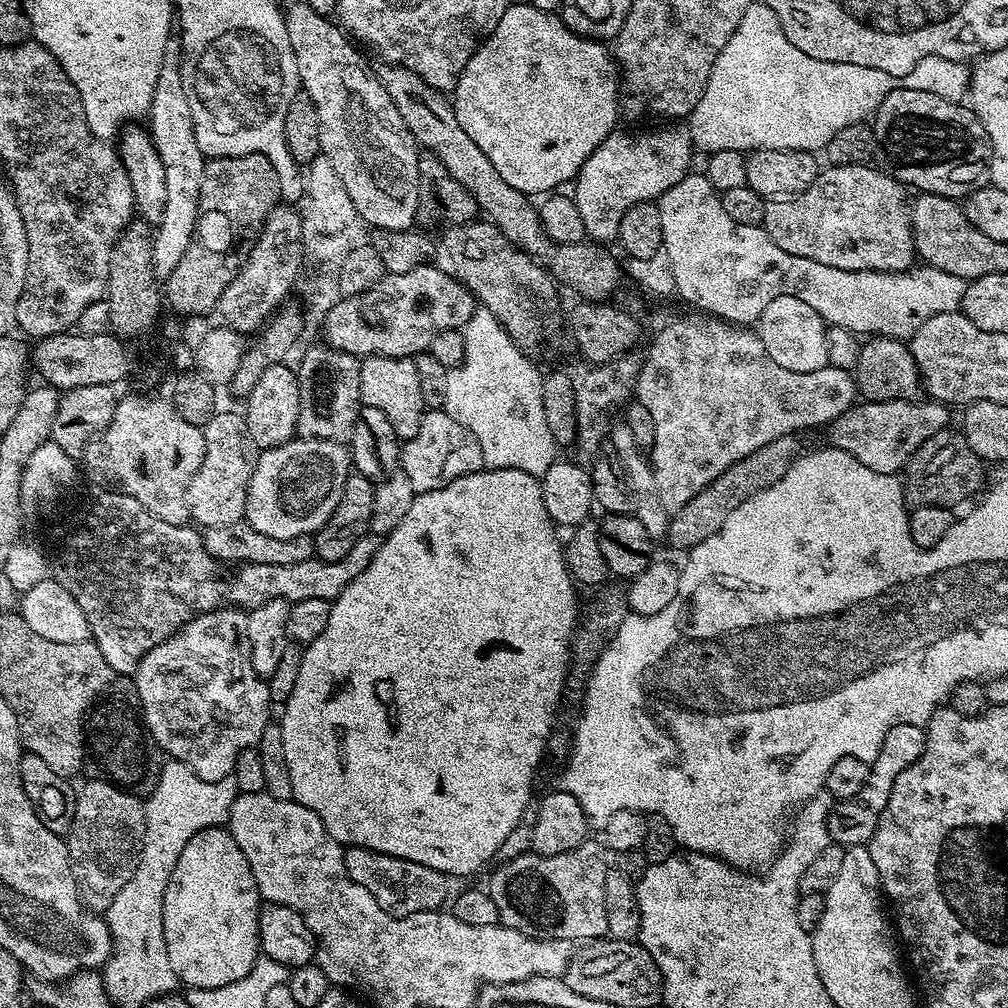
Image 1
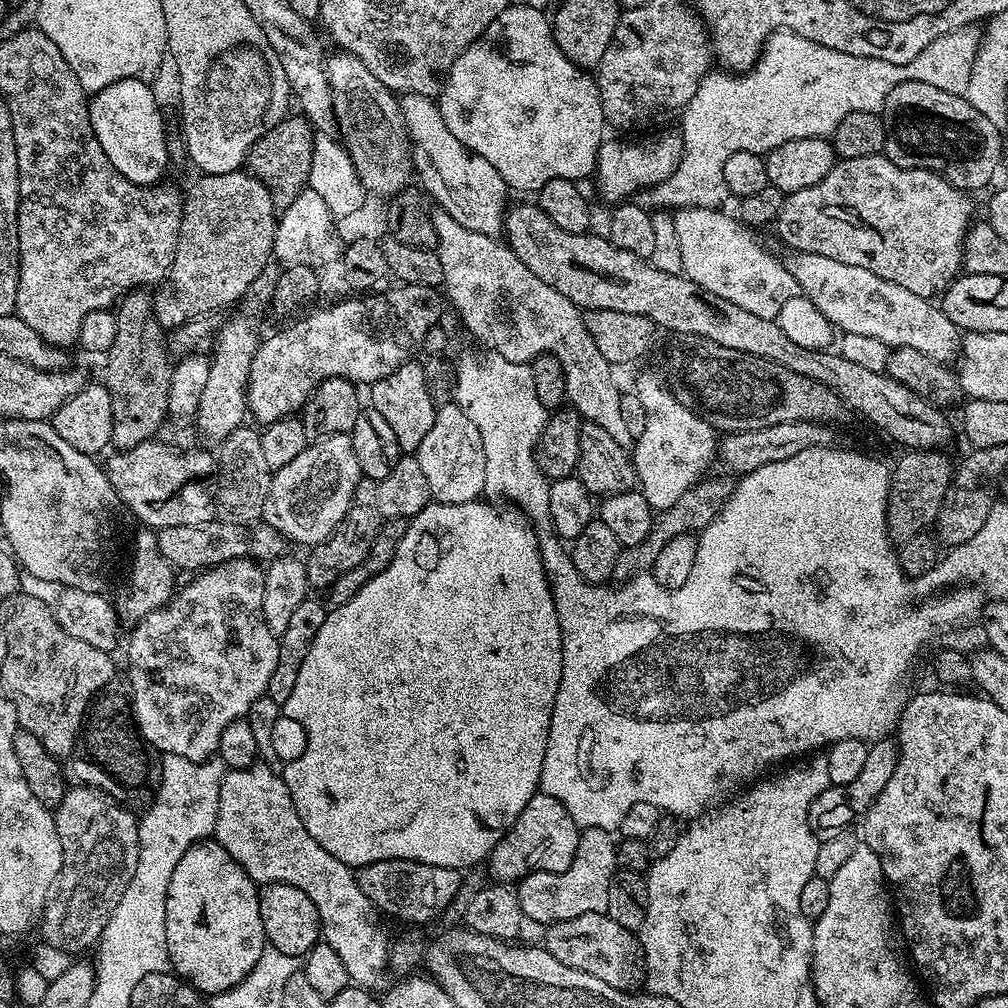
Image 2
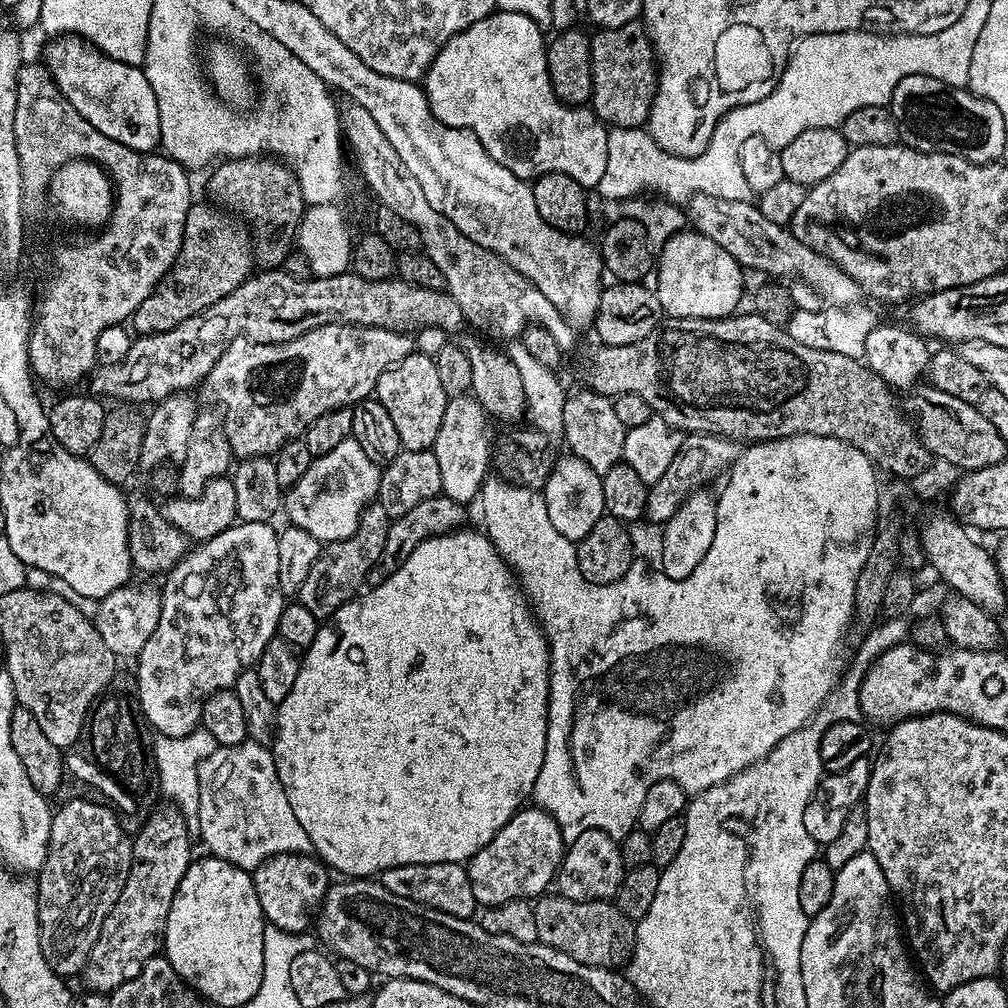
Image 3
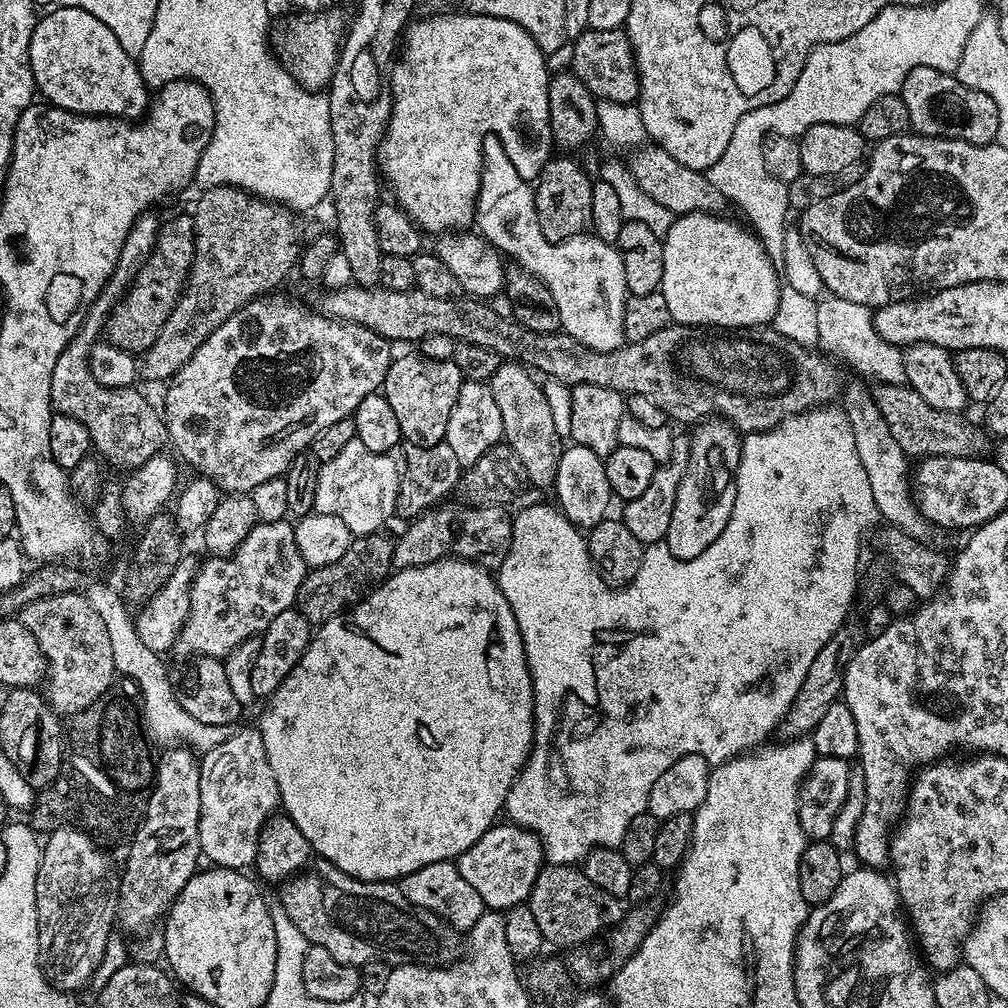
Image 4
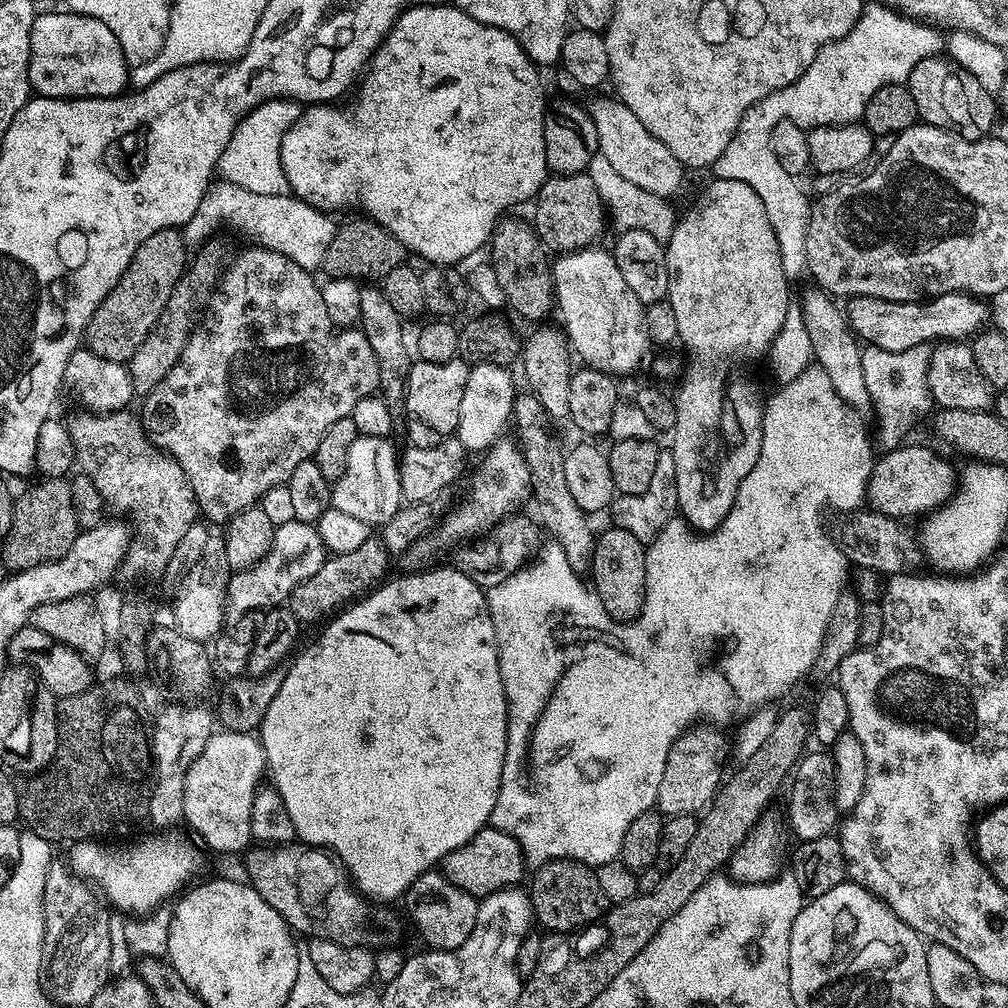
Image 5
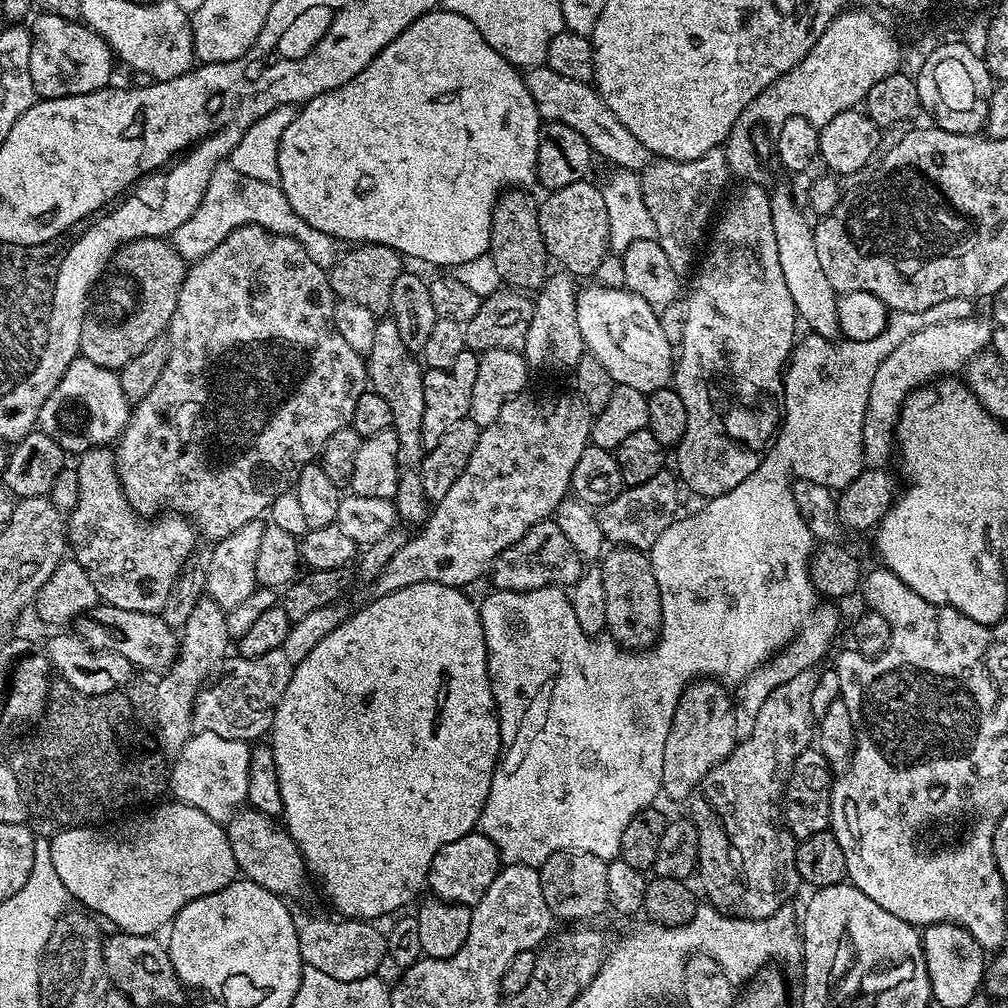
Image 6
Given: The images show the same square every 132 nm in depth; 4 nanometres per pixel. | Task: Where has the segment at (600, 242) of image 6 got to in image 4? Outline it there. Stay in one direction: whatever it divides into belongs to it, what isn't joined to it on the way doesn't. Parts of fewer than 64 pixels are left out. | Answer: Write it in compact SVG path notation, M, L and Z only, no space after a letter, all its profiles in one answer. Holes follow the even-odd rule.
M560 154L549 160L534 184L538 226L555 244L585 235L592 224L592 180L580 169L579 162L568 156Z

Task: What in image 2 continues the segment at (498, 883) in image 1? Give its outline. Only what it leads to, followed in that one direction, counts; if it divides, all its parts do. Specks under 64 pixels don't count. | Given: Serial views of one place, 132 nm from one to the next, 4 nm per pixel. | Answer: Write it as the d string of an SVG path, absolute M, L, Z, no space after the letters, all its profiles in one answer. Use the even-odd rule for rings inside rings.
M585 828L581 831L574 862L561 872L535 872L523 876L515 885L518 902L525 917L539 926L557 924L566 918L578 918L578 914L607 913L610 898L610 882L618 870L616 845L613 833L607 828Z

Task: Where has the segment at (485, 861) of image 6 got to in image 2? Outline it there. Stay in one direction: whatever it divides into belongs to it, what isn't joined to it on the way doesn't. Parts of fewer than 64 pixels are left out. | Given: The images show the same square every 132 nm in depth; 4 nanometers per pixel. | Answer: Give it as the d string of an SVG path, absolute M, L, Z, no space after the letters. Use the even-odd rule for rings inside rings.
M537 790L526 802L526 810L508 828L508 833L494 846L486 861L486 872L493 881L515 885L523 876L535 872L561 872L574 862L582 829L570 818L558 798Z

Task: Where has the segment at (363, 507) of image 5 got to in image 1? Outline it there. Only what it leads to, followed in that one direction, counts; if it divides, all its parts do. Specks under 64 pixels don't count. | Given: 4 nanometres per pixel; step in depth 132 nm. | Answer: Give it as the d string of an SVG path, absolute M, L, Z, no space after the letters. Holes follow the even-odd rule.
M297 438L277 448L263 449L250 478L244 520L266 538L315 534L334 514L349 475L349 449L335 440Z

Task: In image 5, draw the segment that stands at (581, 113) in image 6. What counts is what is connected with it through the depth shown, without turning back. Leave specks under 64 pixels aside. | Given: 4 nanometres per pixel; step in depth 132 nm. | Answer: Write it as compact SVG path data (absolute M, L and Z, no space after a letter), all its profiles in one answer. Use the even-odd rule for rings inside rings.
M613 102L613 104L591 105L592 121L598 130L599 155L605 156L614 165L614 170L622 174L622 178L634 182L641 190L649 194L656 194L665 198L672 195L684 184L686 169L684 165L638 122L638 117L625 104Z

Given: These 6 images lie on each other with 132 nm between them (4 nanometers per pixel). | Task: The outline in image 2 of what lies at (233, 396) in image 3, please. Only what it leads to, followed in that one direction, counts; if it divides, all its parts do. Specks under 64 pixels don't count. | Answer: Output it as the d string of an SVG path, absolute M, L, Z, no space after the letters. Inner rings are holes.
M400 284L392 286L385 296L356 294L353 300L342 300L329 308L320 308L309 316L293 322L289 328L276 332L259 341L256 353L250 362L248 375L248 410L251 419L260 420L261 425L272 424L284 416L299 413L312 392L326 378L346 378L357 386L377 384L386 374L394 374L398 366L413 359L412 351L424 343L431 328L441 323L440 315L446 309L446 300L437 289L430 286Z

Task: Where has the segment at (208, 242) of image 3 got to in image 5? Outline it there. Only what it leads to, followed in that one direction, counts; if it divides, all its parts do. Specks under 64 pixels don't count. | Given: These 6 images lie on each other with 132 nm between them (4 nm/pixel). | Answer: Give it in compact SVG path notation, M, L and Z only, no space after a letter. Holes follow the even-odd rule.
M175 228L158 230L158 234L150 234L150 238L146 238L146 242L142 242L142 246L138 246L130 266L126 266L126 270L122 274L122 278L118 278L114 290L110 290L110 294L106 294L106 298L102 298L98 310L94 310L94 314L90 318L86 333L86 347L91 352L110 362L118 362L122 365L127 365L128 360L134 358L134 350L138 350L138 346L142 346L142 342L146 342L146 334L150 334L150 330L154 330L178 278L184 273L186 267L184 250L186 251L185 239Z

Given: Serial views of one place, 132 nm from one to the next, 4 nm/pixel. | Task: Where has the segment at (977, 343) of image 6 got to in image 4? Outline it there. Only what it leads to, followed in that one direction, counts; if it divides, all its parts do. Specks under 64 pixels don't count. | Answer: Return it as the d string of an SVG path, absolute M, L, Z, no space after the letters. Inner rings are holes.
M829 295L827 299L821 299L817 306L819 347L836 348L837 354L854 371L865 372L874 382L905 383L903 353L897 345L886 342L886 338L882 338L878 330L874 330L873 309L858 302L846 302L834 295Z

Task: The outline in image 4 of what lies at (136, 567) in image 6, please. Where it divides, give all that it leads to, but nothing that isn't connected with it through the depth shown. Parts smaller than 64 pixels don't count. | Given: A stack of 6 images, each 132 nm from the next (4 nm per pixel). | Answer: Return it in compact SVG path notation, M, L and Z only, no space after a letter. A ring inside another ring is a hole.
M145 214L136 219L136 224L130 230L126 242L122 246L122 254L118 258L112 276L106 282L104 291L96 299L87 316L80 324L80 331L76 337L58 354L58 362L54 362L54 374L50 378L50 398L52 407L59 415L78 418L86 426L92 439L92 447L105 461L109 460L116 468L131 470L142 466L150 458L154 458L161 451L160 448L168 440L168 430L164 426L164 417L159 411L152 409L152 404L131 388L107 388L90 374L88 355L92 345L97 343L96 336L105 331L108 314L117 300L124 295L125 290L132 284L138 270L150 258L156 245L156 236L160 233L161 217Z

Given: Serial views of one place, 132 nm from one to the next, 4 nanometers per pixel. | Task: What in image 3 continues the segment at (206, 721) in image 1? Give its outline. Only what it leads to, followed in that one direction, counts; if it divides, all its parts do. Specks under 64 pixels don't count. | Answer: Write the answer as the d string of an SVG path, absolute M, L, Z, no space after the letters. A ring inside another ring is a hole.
M237 522L231 524L222 534L214 538L197 543L187 555L172 568L172 571L163 577L160 593L160 617L158 626L154 626L154 634L150 634L150 642L142 646L140 655L135 657L136 664L136 692L140 695L138 707L144 714L144 719L161 736L185 736L201 727L200 715L204 709L204 702L209 700L215 692L227 692L236 683L248 668L259 665L260 655L266 650L274 630L278 626L278 618L282 614L286 603L286 594L280 588L278 562L278 532L271 523Z

